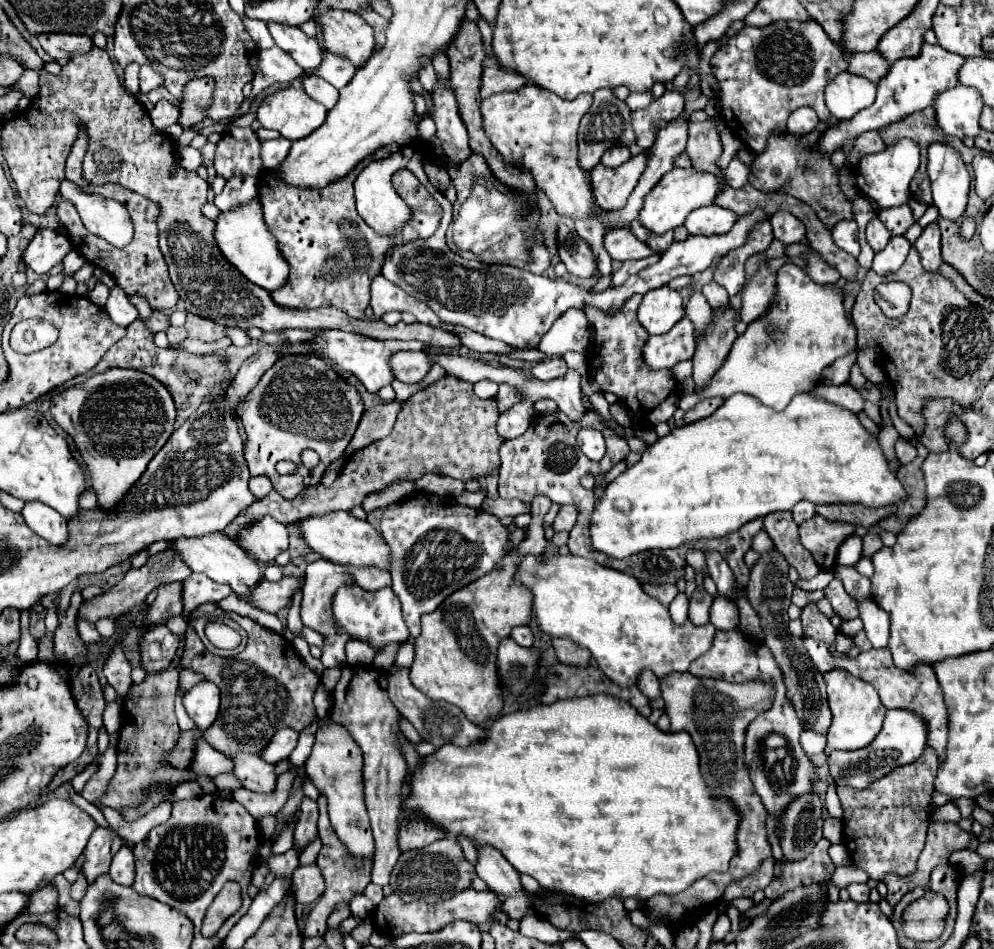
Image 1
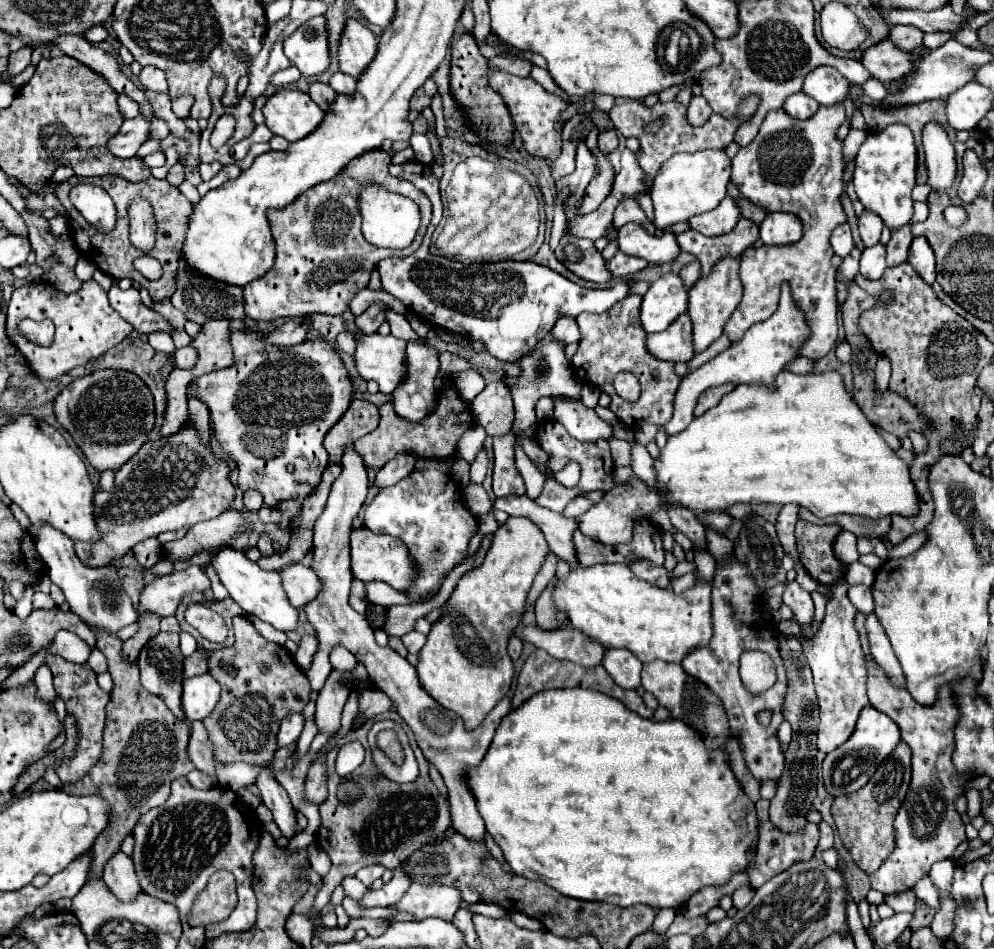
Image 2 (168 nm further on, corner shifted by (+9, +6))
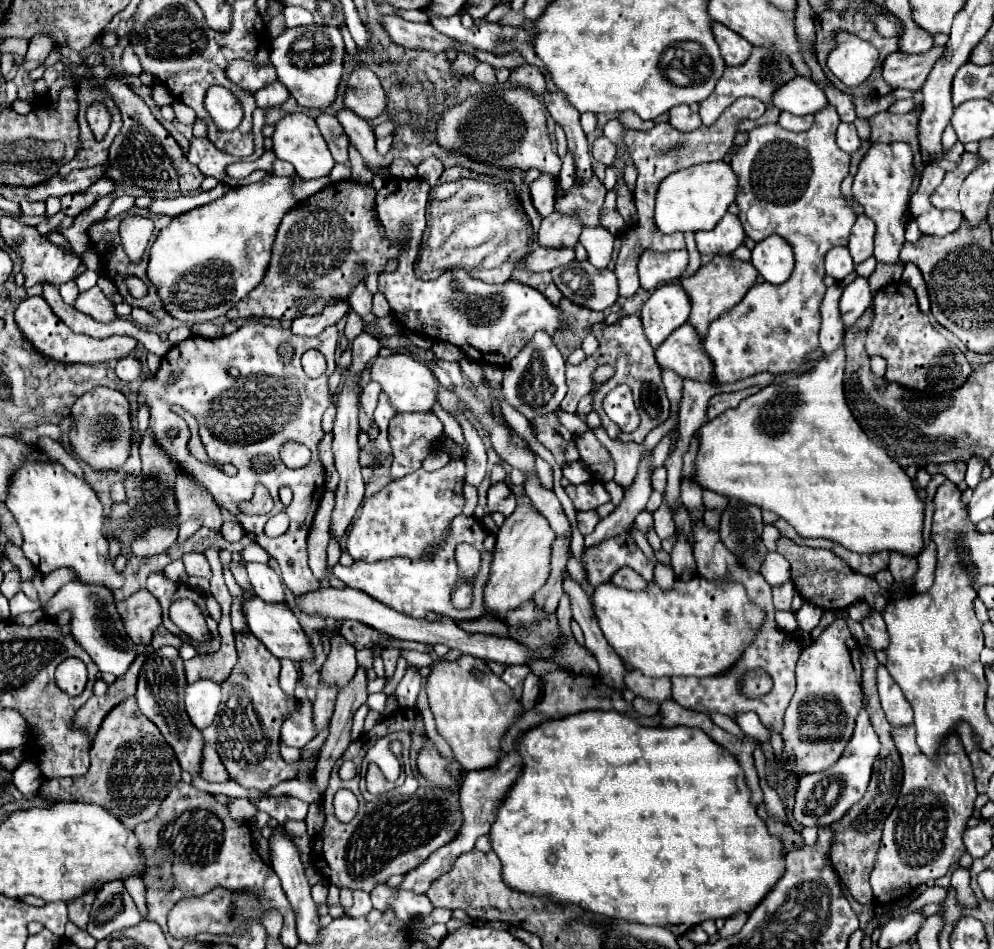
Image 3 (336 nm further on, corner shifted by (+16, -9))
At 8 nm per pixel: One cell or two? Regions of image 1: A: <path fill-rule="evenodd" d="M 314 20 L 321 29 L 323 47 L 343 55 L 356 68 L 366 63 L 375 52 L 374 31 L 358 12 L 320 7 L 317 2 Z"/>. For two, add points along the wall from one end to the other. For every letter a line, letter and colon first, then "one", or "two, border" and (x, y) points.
A: one

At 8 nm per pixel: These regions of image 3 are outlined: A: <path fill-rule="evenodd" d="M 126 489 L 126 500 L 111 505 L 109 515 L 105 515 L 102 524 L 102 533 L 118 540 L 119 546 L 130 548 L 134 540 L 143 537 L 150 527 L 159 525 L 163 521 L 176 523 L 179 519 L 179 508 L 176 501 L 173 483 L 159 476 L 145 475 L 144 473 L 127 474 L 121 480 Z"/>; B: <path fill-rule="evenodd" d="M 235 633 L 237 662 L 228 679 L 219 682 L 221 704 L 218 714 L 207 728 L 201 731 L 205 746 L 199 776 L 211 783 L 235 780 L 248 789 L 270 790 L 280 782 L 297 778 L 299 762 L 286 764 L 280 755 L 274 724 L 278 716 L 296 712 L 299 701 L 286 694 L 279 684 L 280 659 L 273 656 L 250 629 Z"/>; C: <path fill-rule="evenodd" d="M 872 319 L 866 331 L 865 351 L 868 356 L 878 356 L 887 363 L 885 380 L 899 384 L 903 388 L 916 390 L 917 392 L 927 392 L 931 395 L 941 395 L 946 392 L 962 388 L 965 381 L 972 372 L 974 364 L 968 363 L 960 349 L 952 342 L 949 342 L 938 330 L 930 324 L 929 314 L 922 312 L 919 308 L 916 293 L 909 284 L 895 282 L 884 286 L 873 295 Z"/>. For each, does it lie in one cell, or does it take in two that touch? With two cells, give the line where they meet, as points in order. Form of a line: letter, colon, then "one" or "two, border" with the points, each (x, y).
A: one
B: two, border (205, 744), (209, 743), (215, 750), (231, 779)
C: one

